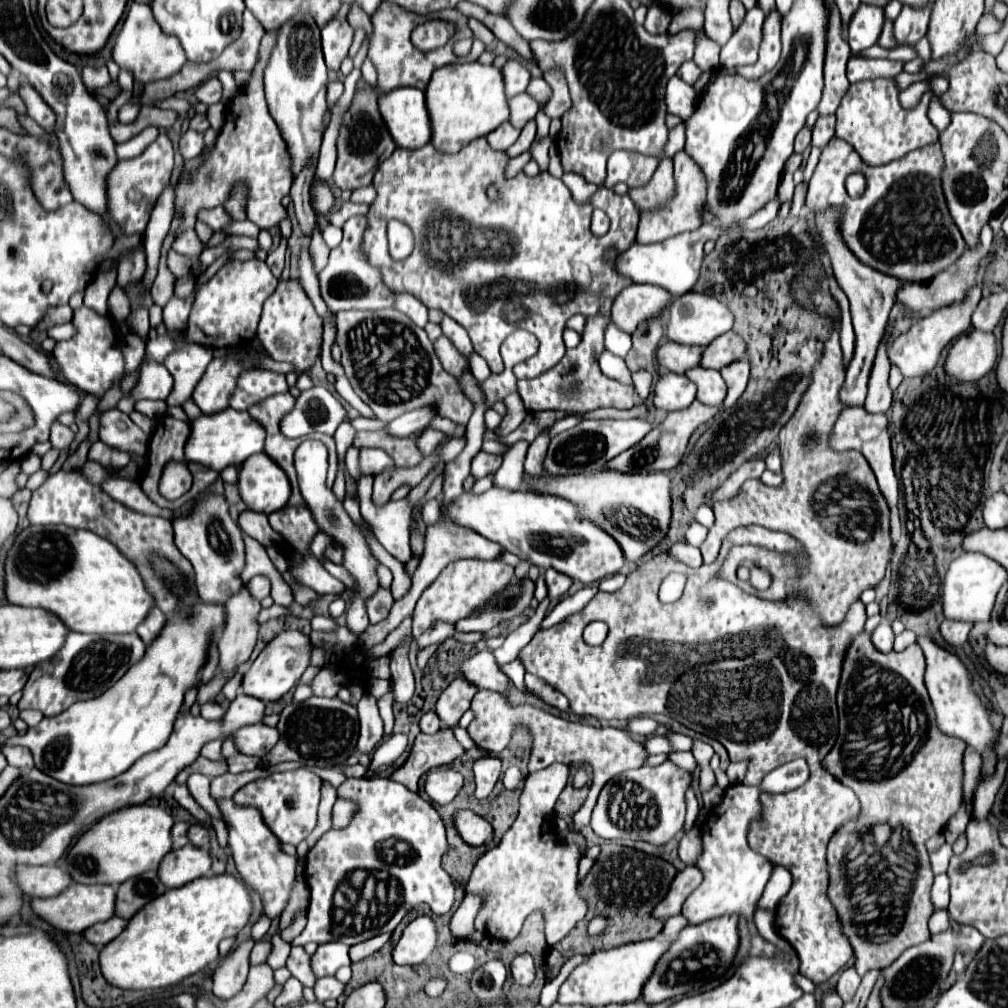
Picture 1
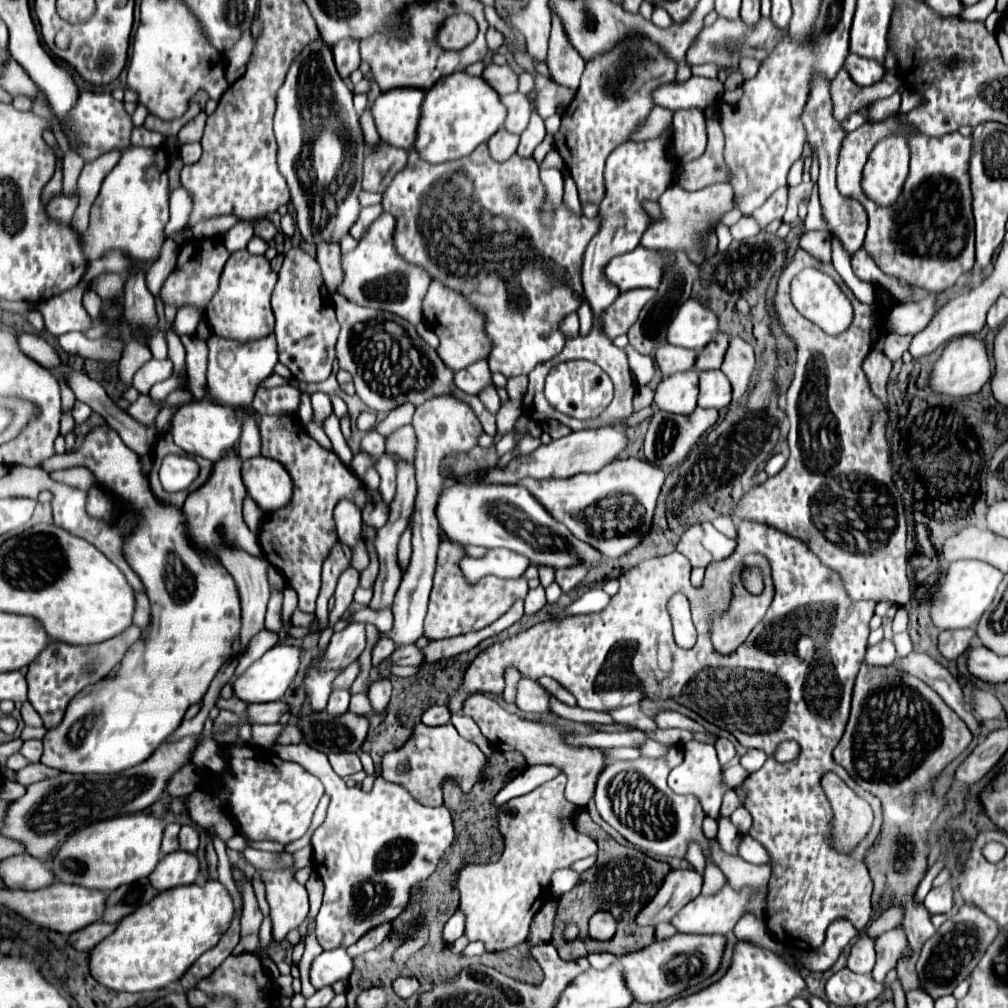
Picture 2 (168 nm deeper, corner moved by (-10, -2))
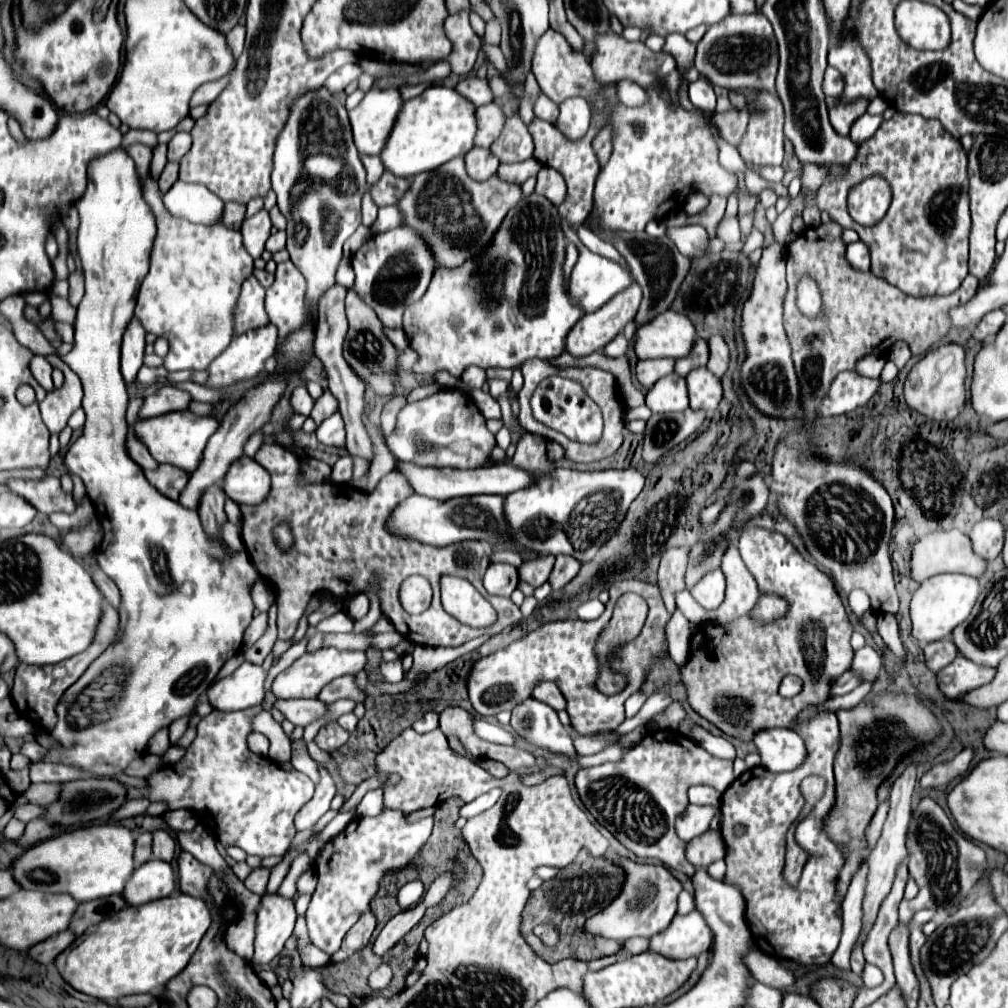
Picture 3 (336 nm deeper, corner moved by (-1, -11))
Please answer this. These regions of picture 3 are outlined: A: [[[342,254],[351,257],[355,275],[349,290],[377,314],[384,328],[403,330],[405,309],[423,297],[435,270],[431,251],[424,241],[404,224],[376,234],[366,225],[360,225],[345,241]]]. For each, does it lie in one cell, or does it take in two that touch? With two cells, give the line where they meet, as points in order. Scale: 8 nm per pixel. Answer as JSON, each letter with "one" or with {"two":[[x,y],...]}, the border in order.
{"A":{"two":[[372,234],[361,246],[350,256]]}}

